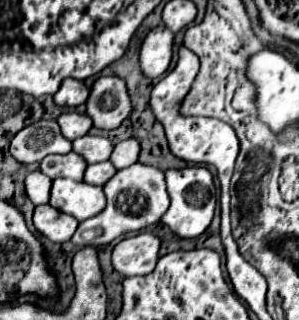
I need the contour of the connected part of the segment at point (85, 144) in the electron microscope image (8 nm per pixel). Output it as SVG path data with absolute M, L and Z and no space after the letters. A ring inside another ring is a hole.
M84 135L72 141L72 145L74 145L74 151L82 155L88 163L100 163L110 159L110 153L114 149L114 145L106 137L90 137L90 135Z

